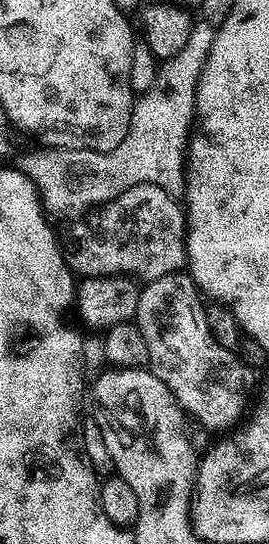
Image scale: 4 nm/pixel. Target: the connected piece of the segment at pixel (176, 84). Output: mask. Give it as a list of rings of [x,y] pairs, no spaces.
[[[198,22],[191,27],[188,42],[175,56],[161,61],[154,81],[146,92],[141,93],[134,101],[132,118],[128,126],[128,134],[120,146],[107,152],[98,152],[94,148],[52,148],[49,146],[35,147],[35,152],[26,152],[19,158],[16,168],[28,177],[38,192],[38,199],[47,213],[79,212],[85,213],[95,206],[101,206],[112,198],[119,196],[137,184],[155,184],[167,190],[181,189],[184,184],[184,151],[192,131],[194,114],[194,91],[198,88],[198,78],[202,73],[206,54],[214,41],[216,28],[213,24]]]

